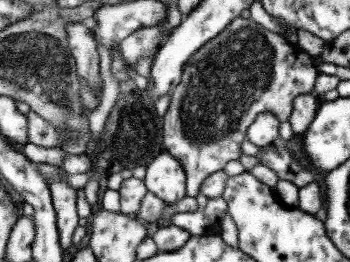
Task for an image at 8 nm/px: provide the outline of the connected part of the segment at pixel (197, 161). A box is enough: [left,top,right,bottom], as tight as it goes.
[163,18,319,196]

